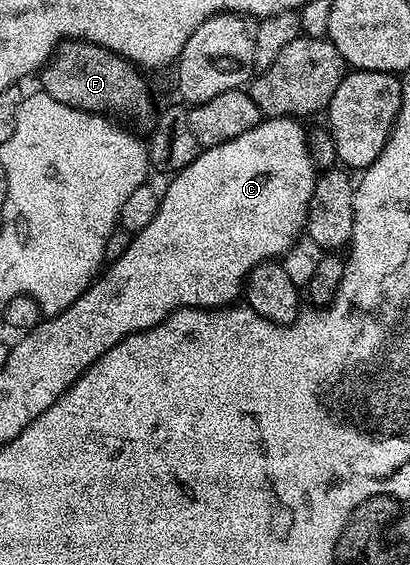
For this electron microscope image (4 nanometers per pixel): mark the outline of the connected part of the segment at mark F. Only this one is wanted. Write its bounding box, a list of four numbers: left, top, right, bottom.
[37,40,151,118]

